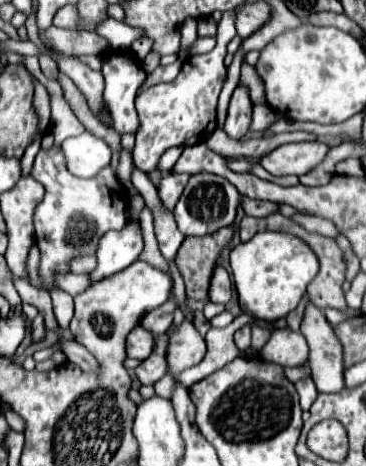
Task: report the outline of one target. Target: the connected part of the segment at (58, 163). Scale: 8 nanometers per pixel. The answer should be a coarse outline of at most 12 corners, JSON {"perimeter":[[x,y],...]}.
{"perimeter":[[58,147],[30,177],[40,283],[50,291],[70,259],[128,221],[128,193],[112,167],[90,179]]}

